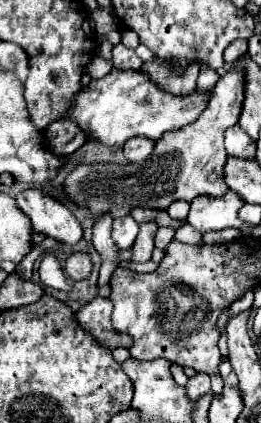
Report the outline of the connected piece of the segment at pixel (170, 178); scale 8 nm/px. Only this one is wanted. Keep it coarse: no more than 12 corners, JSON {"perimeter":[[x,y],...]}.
{"perimeter":[[226,73],[190,125],[142,163],[78,165],[66,193],[96,217],[222,197],[224,131],[244,101]]}

